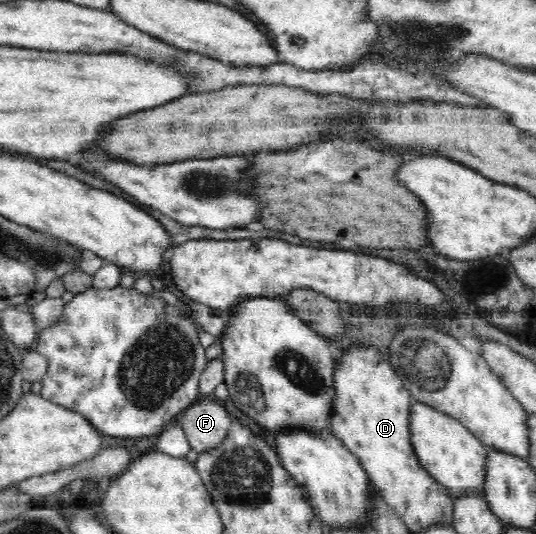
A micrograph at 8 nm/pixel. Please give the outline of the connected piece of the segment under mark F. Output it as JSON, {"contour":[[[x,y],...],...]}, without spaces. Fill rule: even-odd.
{"contour":[[[200,400],[183,411],[180,424],[191,449],[200,454],[227,438],[232,419],[219,403]]]}

